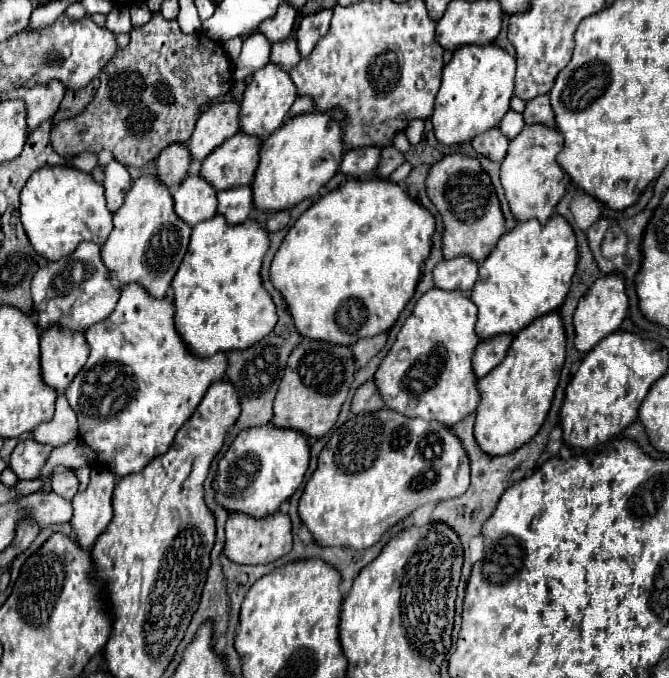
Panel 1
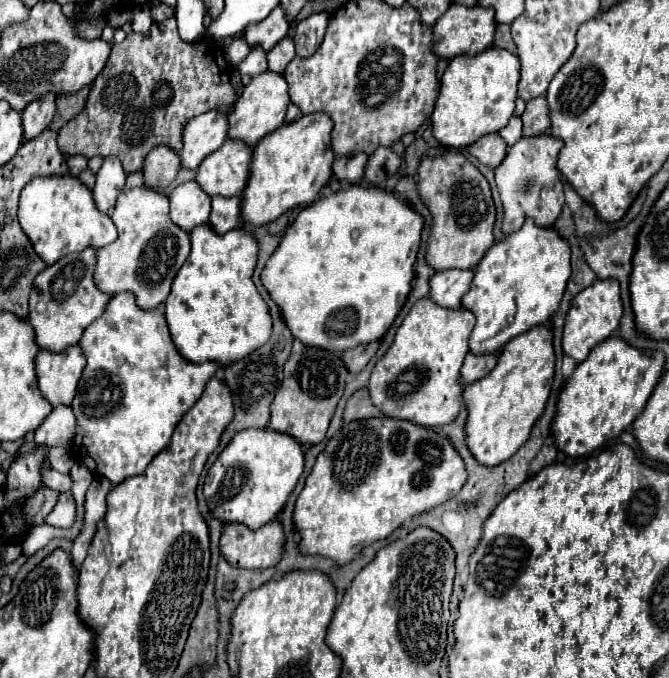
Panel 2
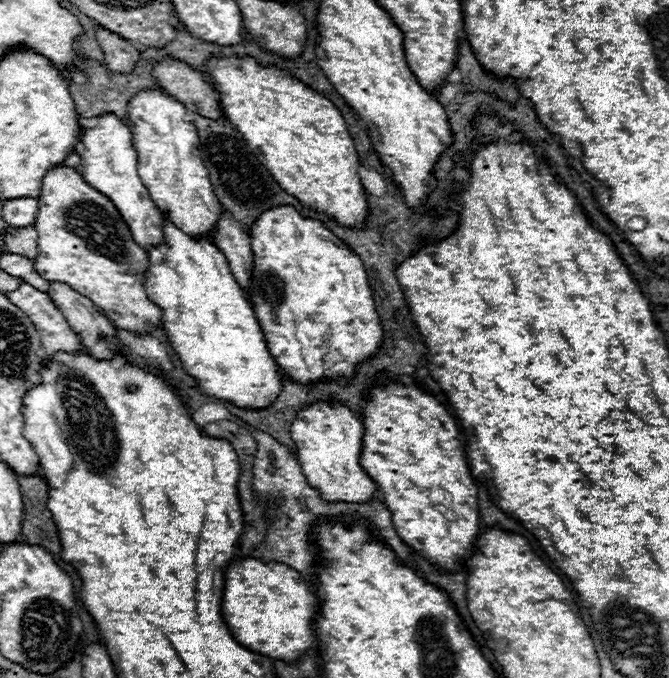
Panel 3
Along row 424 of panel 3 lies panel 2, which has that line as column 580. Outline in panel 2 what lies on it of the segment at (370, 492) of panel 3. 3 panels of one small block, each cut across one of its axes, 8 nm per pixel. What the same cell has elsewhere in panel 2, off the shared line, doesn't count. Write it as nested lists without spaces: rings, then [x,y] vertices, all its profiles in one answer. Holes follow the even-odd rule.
[[[596,280],[592,286],[578,292],[570,304],[562,334],[562,352],[580,364],[596,344],[614,334],[620,322],[620,314],[622,314],[620,286],[616,286],[616,282],[612,280]]]

